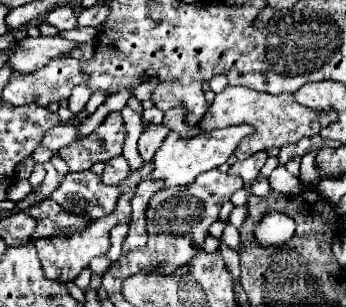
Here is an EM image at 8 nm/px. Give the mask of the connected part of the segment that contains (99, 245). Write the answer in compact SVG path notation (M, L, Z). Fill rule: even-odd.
M146 163L142 171L128 175L130 179L124 181L124 183L120 183L120 193L122 193L122 195L120 195L120 203L118 203L116 211L114 211L112 215L104 217L104 219L92 221L92 223L84 229L84 233L76 233L76 235L58 235L56 239L38 239L38 241L34 243L36 249L38 249L38 257L40 257L44 275L46 275L48 279L52 279L52 281L62 281L62 283L74 281L74 279L78 277L78 273L90 263L92 257L108 253L108 249L110 249L110 237L108 237L110 229L112 229L114 225L118 225L118 223L128 223L128 221L130 221L130 213L132 213L132 211L130 211L130 199L132 199L136 187L138 187L138 181L144 179L144 177L148 177L150 171L152 171L152 165Z

